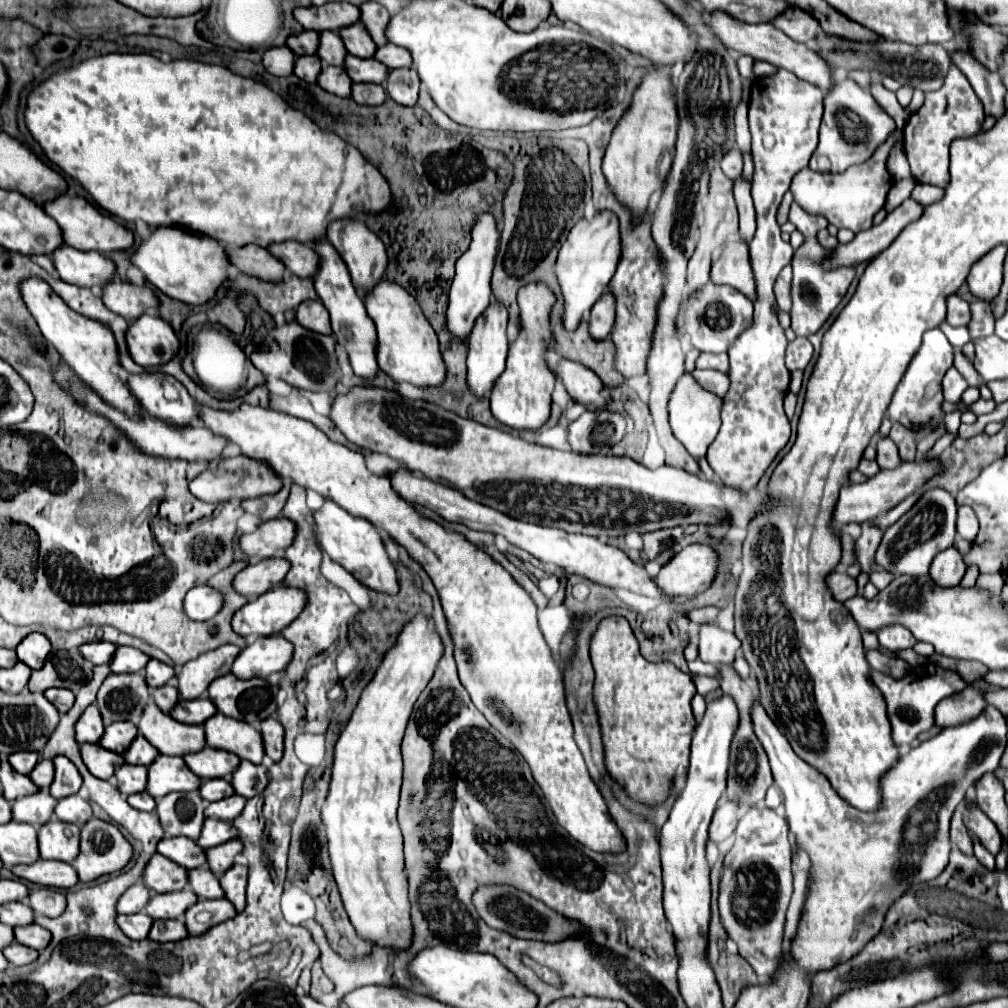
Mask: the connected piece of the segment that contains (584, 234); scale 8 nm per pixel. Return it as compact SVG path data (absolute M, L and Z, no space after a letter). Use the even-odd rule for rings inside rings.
M596 212L590 220L580 218L568 232L568 238L562 244L556 262L556 276L566 300L564 326L566 330L574 330L580 318L584 318L586 312L590 312L590 308L594 306L590 314L590 334L594 340L606 340L614 326L614 296L610 296L610 290L606 288L610 278L614 276L614 268L618 266L618 256L622 254L618 228L620 222L614 212Z

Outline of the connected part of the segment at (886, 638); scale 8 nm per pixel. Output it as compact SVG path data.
M892 624L878 630L878 640L884 648L888 648L892 652L906 650L906 648L912 648L916 644L916 639L912 633L900 624Z

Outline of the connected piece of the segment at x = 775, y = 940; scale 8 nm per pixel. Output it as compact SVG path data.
M752 808L736 828L736 840L724 858L720 878L720 918L728 938L736 942L738 954L754 968L760 982L768 982L778 968L784 950L784 922L792 896L790 836L786 818L768 808Z

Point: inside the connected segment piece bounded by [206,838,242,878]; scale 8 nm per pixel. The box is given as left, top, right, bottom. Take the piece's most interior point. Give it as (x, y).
(220, 858)

